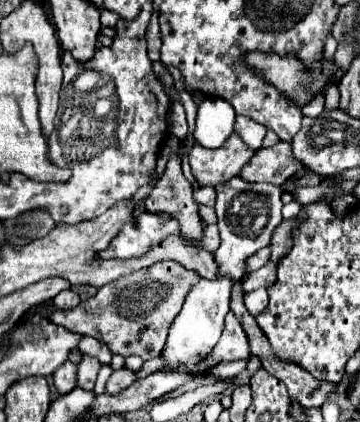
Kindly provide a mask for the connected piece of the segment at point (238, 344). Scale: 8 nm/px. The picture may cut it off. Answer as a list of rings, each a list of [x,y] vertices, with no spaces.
[[[230,311],[226,315],[226,327],[224,333],[218,341],[218,345],[212,349],[212,353],[208,355],[206,369],[202,369],[202,375],[208,375],[212,367],[216,367],[218,363],[226,363],[226,361],[238,361],[238,359],[248,359],[248,337],[242,329],[242,325],[238,323],[236,315]]]

